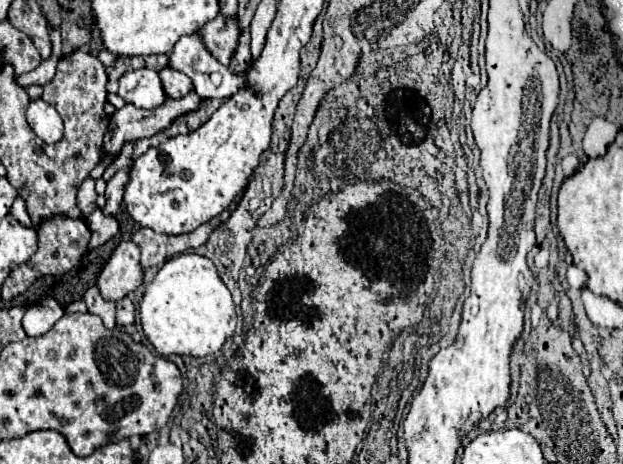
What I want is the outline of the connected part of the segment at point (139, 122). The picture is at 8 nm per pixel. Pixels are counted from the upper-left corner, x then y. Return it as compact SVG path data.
M192 91L192 93L188 93L186 97L182 97L182 99L168 99L166 103L162 103L160 107L156 107L156 109L140 109L140 107L134 107L134 105L124 105L122 109L118 109L114 115L112 115L112 119L110 119L110 125L108 125L108 131L106 131L106 135L104 135L104 143L102 143L102 149L100 149L100 161L104 159L104 157L116 157L118 153L120 153L120 149L122 149L122 145L124 143L128 143L128 141L138 141L138 139L144 139L144 137L152 137L152 135L156 135L158 131L164 131L178 115L184 115L184 113L190 113L190 111L196 111L198 109L198 105L200 105L200 97Z

